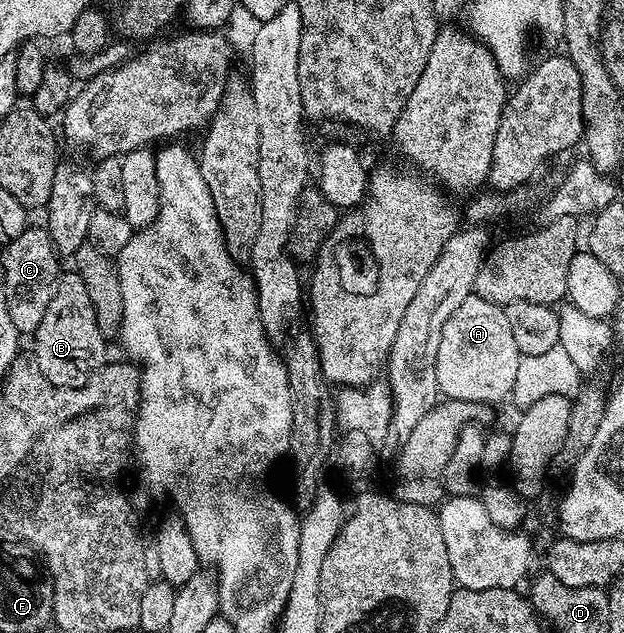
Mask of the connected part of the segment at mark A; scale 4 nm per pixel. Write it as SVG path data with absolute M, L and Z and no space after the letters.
M472 294L468 299L465 299L465 302L461 303L460 307L457 307L457 309L453 311L453 315L449 317L449 320L445 323L445 328L441 333L441 342L437 351L437 381L440 394L448 400L481 402L490 405L497 404L496 402L503 398L506 400L510 396L514 380L517 379L517 370L520 367L521 357L522 353L517 347L517 342L514 341L513 330L510 328L509 317L506 310L500 305L489 303L488 300L481 299L480 296Z

